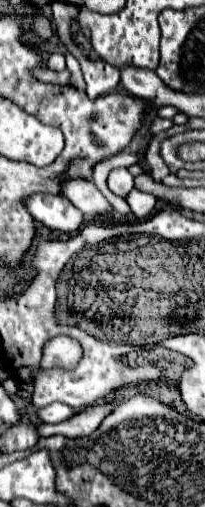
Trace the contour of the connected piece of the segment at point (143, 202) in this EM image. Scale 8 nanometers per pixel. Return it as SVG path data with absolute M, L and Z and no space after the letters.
M134 189L134 193L130 193L130 197L126 197L128 205L132 207L132 213L144 221L148 217L152 217L154 209L156 209L156 197L150 193L142 193L138 189Z

